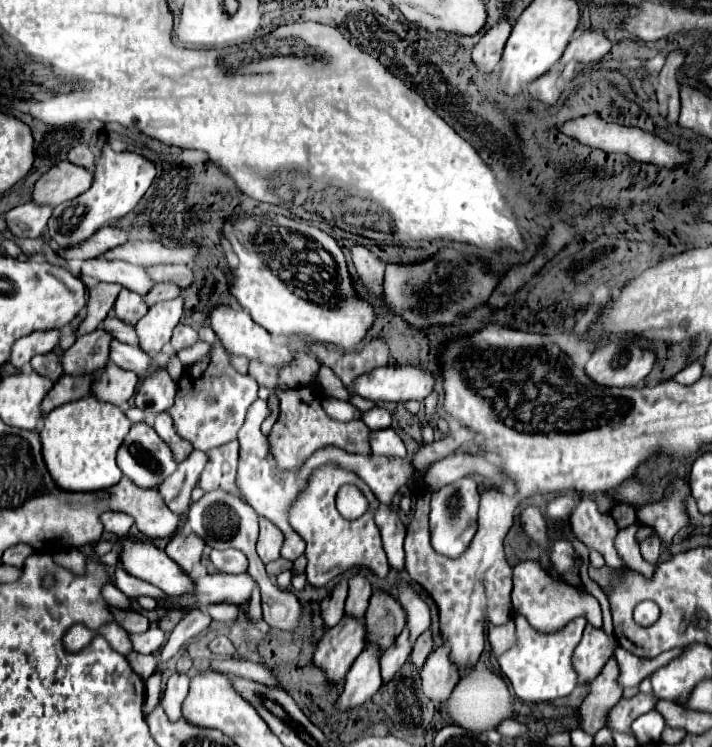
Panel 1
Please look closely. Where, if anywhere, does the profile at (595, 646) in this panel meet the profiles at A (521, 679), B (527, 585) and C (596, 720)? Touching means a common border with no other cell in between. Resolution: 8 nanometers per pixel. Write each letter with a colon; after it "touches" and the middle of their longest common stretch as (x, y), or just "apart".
A: touches (571, 658)
B: touches (594, 625)
C: touches (602, 667)

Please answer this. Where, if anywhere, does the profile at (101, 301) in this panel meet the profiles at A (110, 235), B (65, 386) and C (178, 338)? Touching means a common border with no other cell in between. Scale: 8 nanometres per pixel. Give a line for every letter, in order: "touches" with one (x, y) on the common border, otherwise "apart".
A: apart
B: apart
C: apart

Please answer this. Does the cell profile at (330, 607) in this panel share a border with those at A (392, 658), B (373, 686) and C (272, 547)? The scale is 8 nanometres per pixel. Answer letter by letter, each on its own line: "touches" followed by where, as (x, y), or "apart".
A: apart
B: apart
C: apart

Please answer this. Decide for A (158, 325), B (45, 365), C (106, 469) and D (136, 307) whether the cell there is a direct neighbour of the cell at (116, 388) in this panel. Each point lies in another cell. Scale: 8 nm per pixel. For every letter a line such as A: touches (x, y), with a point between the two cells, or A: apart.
A: apart
B: apart
C: touches (106, 401)
D: apart

